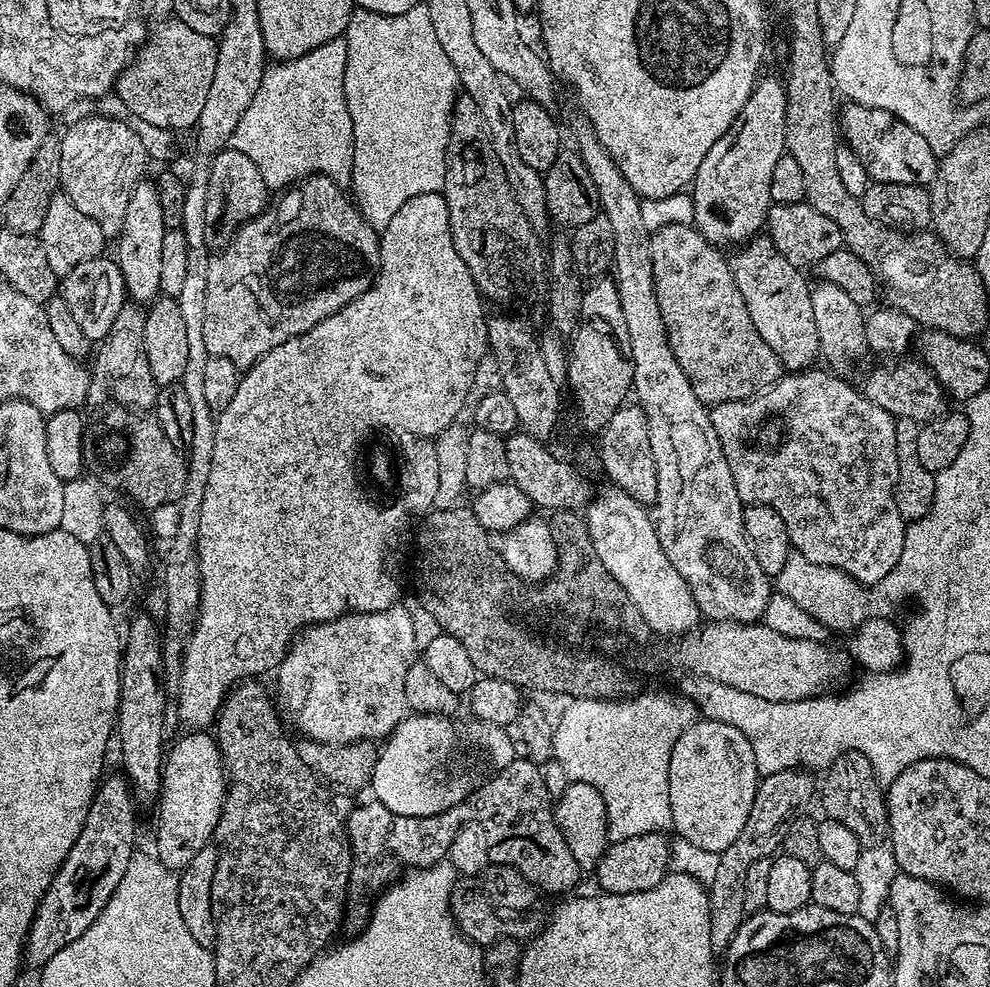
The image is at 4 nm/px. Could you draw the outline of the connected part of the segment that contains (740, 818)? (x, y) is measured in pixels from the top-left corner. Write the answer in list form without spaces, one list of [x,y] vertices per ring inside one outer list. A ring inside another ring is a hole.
[[[697,719],[681,732],[674,742],[668,767],[668,786],[672,803],[673,831],[681,840],[690,842],[700,850],[710,853],[724,852],[750,814],[752,795],[756,792],[758,773],[754,750],[746,742],[746,734],[726,722]],[[680,776],[693,788],[678,788]]]

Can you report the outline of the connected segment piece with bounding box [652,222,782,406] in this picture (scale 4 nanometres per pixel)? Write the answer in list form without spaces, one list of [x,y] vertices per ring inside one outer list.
[[[665,222],[652,233],[652,265],[656,297],[662,310],[664,325],[668,331],[668,341],[686,374],[694,394],[706,406],[747,400],[765,388],[771,388],[782,375],[780,360],[766,346],[762,334],[754,330],[750,322],[750,310],[742,302],[742,294],[734,282],[731,263],[723,256],[721,249],[712,244],[692,224],[676,225]]]

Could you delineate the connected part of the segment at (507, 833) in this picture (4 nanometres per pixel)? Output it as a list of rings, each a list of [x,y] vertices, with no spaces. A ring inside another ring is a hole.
[[[515,758],[509,765],[499,769],[488,781],[481,783],[475,789],[474,800],[476,798],[476,816],[475,819],[480,822],[486,822],[486,831],[488,833],[488,859],[492,864],[505,864],[514,870],[518,870],[518,874],[522,874],[522,878],[526,878],[537,890],[544,892],[568,892],[571,893],[576,883],[582,877],[582,871],[578,862],[575,861],[574,854],[571,853],[570,846],[567,844],[566,838],[563,836],[562,830],[556,824],[556,813],[554,811],[554,799],[547,792],[546,782],[543,781],[543,774],[541,772],[541,765],[527,758]]]

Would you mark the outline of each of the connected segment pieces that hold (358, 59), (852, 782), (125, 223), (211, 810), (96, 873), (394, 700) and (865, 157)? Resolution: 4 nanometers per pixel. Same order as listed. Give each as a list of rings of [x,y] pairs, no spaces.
[[[419,2],[405,13],[393,16],[353,11],[342,38],[348,55],[344,75],[346,106],[354,126],[354,170],[350,196],[370,227],[382,230],[390,226],[390,218],[398,214],[402,202],[410,202],[410,198],[418,194],[443,189],[452,113],[461,91],[460,79],[434,34],[427,3]]]
[[[844,752],[828,765],[823,776],[824,781],[818,784],[818,804],[820,800],[823,815],[842,822],[865,849],[885,843],[888,840],[888,806],[882,785],[870,766],[870,758],[861,752]]]
[[[141,182],[130,194],[126,218],[122,218],[120,235],[115,237],[114,259],[124,279],[127,299],[137,306],[148,306],[161,295],[162,238],[166,231],[160,205],[160,189],[155,183]]]
[[[188,730],[183,733],[185,736],[181,740],[171,741],[164,758],[164,771],[160,774],[160,794],[158,797],[158,807],[156,812],[156,849],[154,855],[173,870],[183,870],[215,837],[216,827],[220,811],[224,805],[224,790],[226,787],[226,777],[224,775],[224,763],[220,757],[220,748],[216,744],[215,735],[204,730]]]
[[[123,774],[105,775],[101,779],[94,798],[90,802],[90,810],[86,814],[86,822],[82,826],[82,834],[70,846],[70,854],[62,862],[62,866],[54,874],[46,894],[40,899],[36,917],[28,931],[24,942],[23,963],[33,970],[43,968],[62,946],[70,946],[74,938],[82,938],[86,930],[102,914],[102,906],[110,900],[110,894],[122,880],[126,866],[130,866],[136,844],[136,811],[138,805],[132,795],[132,785]]]
[[[393,606],[381,612],[347,611],[334,620],[309,624],[293,639],[283,662],[274,672],[274,700],[279,711],[296,723],[301,737],[320,744],[352,744],[355,740],[380,742],[399,726],[408,712],[406,670],[410,670],[418,656],[411,611],[400,607]]]
[[[851,102],[843,105],[838,116],[838,124],[847,147],[858,154],[862,166],[866,166],[869,181],[898,182],[899,184],[931,185],[938,176],[938,157],[930,150],[930,142],[918,134],[918,130],[910,130],[906,122],[902,122],[894,114],[886,110],[878,110],[862,104]]]

